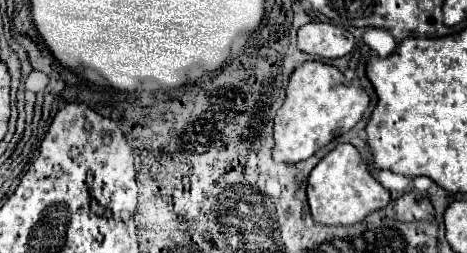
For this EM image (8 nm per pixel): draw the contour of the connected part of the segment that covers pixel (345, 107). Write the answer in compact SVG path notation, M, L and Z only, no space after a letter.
M304 62L298 66L286 86L284 104L274 118L274 148L272 160L294 164L310 158L316 150L352 130L368 108L370 98L360 86L352 86L344 80L342 72L324 62Z

